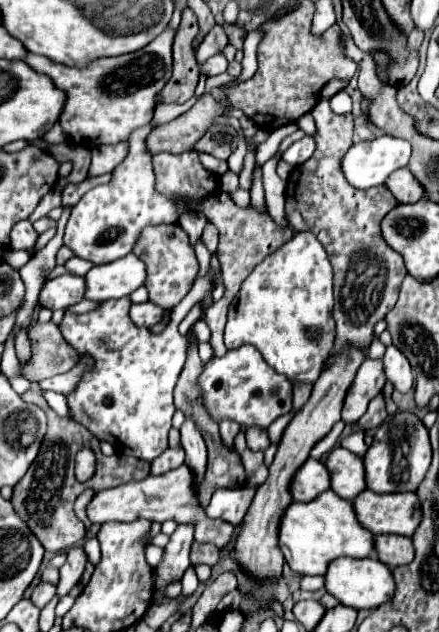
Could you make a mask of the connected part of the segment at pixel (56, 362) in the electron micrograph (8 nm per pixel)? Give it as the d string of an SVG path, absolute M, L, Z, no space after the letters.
M38 323L28 331L32 341L32 361L22 365L28 381L48 379L50 373L66 373L78 363L78 351L62 339L58 325Z

